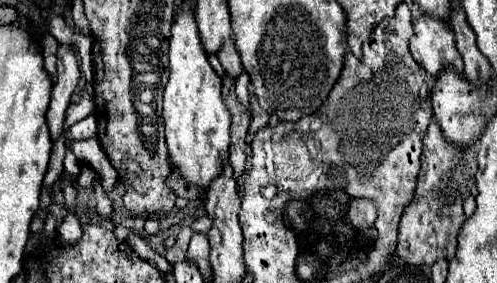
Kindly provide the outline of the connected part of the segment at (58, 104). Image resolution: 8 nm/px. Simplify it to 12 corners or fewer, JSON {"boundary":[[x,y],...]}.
{"boundary":[[72,46],[58,48],[58,82],[46,122],[52,142],[64,132],[64,112],[78,86]]}

